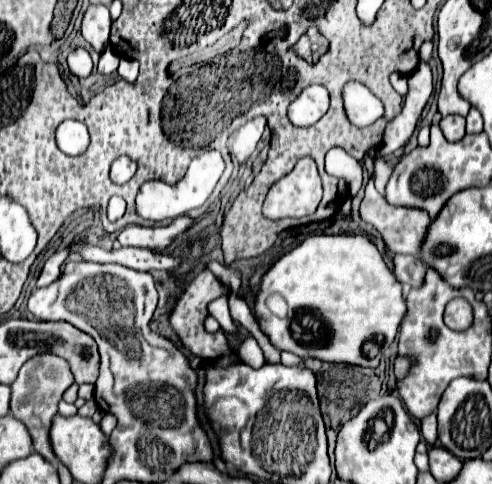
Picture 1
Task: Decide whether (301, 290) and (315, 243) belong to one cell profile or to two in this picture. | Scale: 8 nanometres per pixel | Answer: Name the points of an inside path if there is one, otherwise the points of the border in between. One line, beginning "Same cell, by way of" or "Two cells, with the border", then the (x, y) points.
Same cell, by way of (310, 267)

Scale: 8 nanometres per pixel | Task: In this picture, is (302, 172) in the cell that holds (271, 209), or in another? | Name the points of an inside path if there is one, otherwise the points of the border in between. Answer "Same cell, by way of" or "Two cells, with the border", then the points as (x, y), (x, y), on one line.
Same cell, by way of (289, 188)

